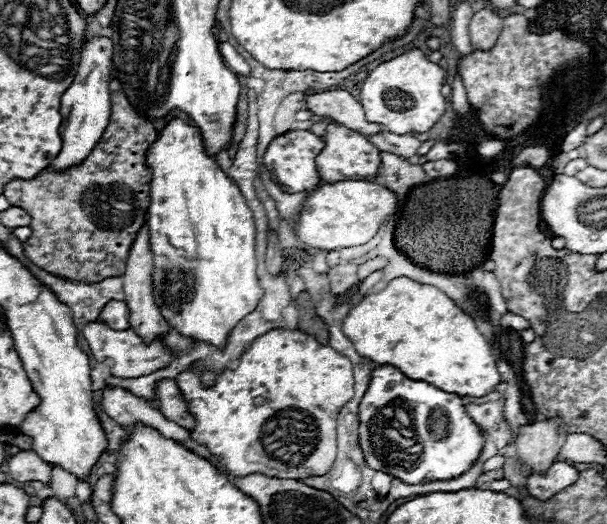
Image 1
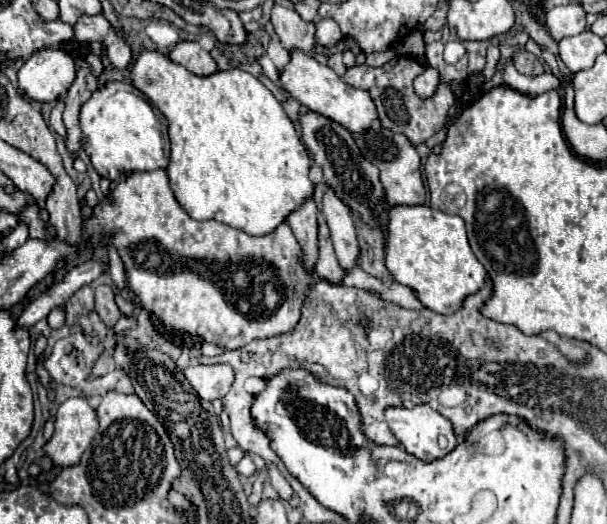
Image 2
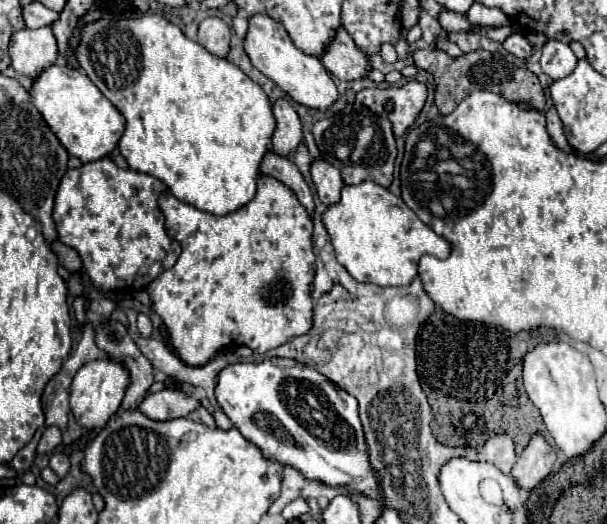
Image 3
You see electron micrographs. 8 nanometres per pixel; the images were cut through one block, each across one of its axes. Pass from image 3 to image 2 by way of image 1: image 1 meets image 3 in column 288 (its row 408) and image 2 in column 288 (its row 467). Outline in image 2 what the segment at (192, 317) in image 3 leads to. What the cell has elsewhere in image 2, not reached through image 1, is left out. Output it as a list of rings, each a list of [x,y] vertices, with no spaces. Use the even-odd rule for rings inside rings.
[[[164,170],[132,172],[114,188],[112,196],[116,200],[114,204],[98,204],[94,208],[94,218],[84,222],[84,236],[86,240],[90,236],[94,246],[98,246],[102,238],[114,240],[114,246],[124,262],[130,290],[140,298],[142,308],[154,316],[166,332],[172,336],[198,336],[206,342],[220,344],[226,350],[234,350],[256,338],[270,338],[294,330],[310,286],[316,282],[314,268],[304,268],[304,252],[286,222],[266,236],[250,236],[216,220],[196,222],[176,202]],[[236,256],[252,256],[274,262],[284,288],[282,300],[276,308],[272,308],[272,312],[268,308],[260,308],[260,312],[244,316],[228,300],[224,300],[222,290],[216,284],[210,284],[210,280],[200,278],[192,270],[170,272],[170,262],[178,258],[226,264]]]

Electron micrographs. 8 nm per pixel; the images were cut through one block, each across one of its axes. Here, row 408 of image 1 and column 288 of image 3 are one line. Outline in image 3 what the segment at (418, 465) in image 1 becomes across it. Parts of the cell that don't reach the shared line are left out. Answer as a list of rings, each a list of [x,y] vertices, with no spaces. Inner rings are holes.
[[[286,358],[230,364],[218,374],[216,400],[242,436],[256,444],[268,460],[292,466],[308,480],[344,486],[374,500],[382,498],[382,480],[374,474],[368,460],[356,398],[332,384],[316,368]],[[338,422],[340,426],[334,426]]]

